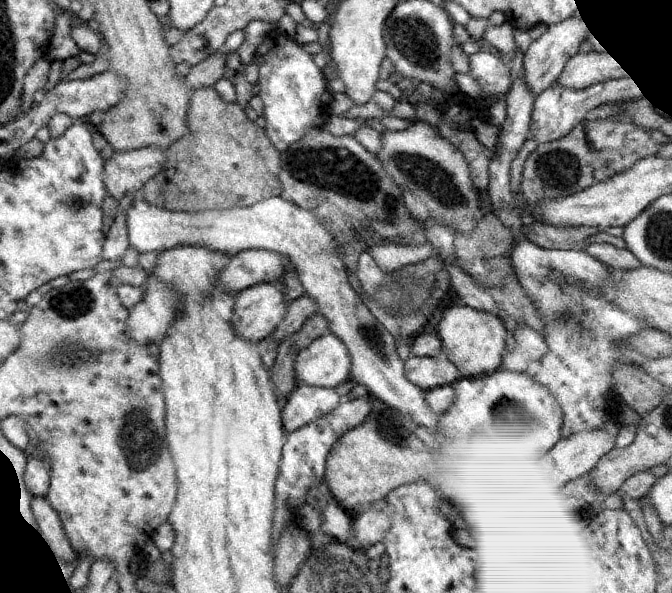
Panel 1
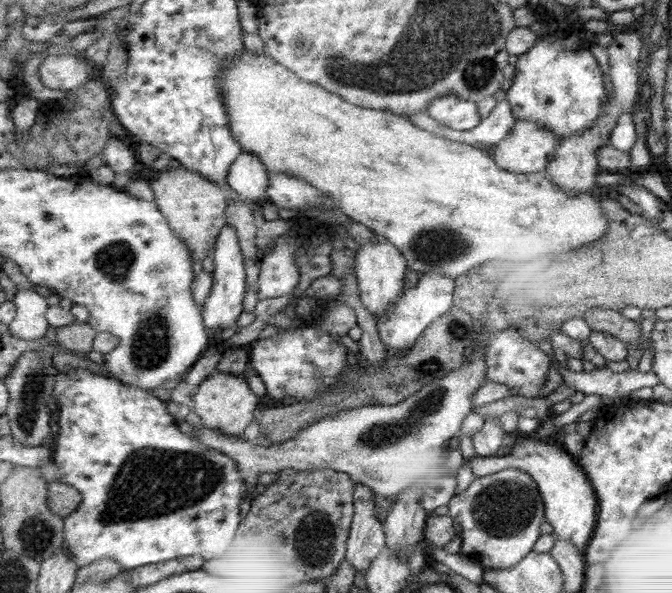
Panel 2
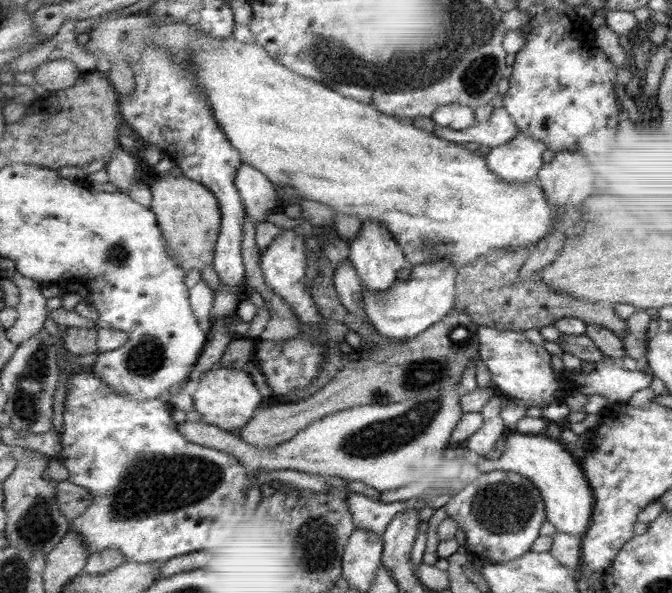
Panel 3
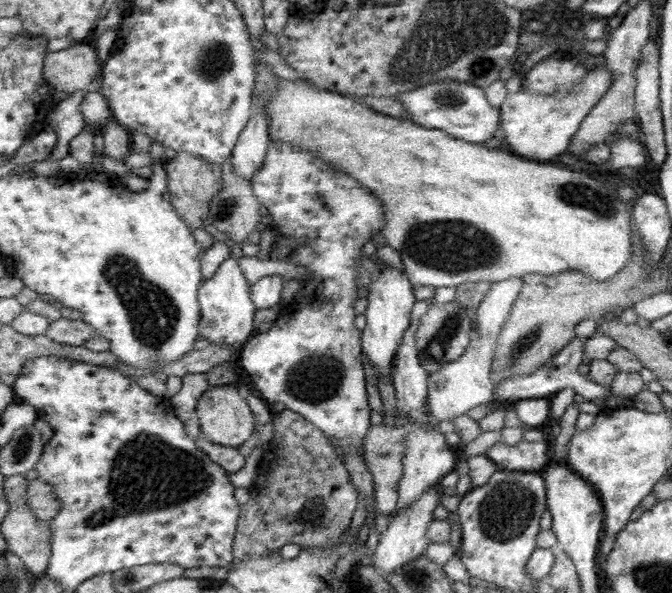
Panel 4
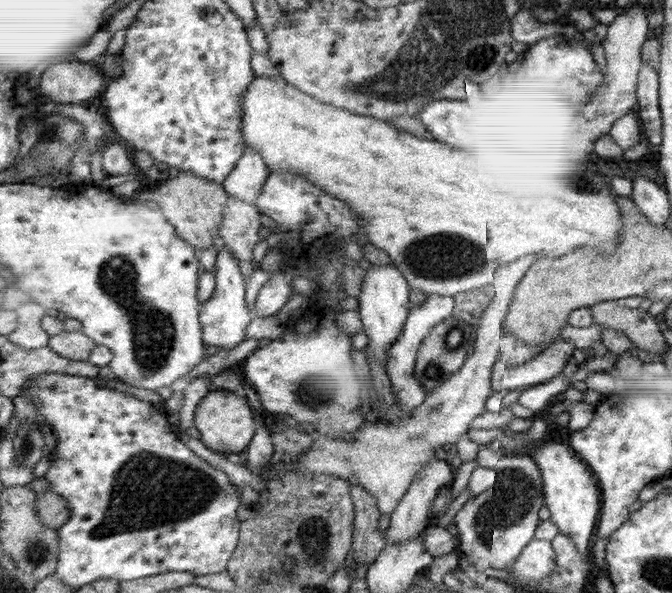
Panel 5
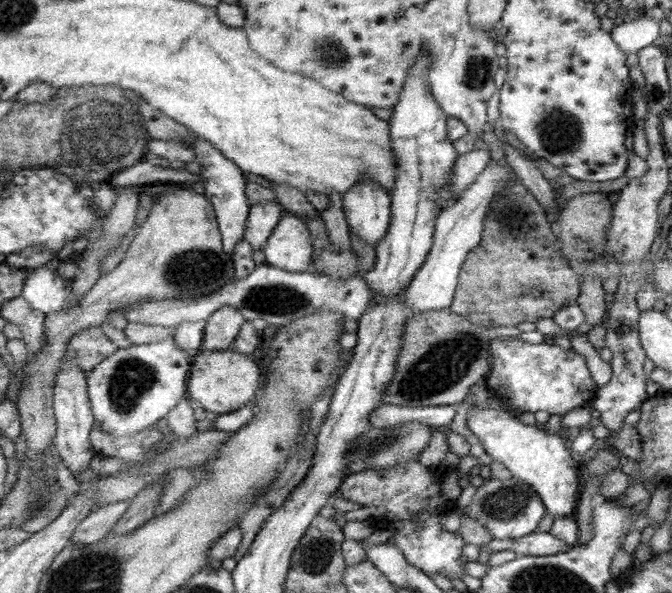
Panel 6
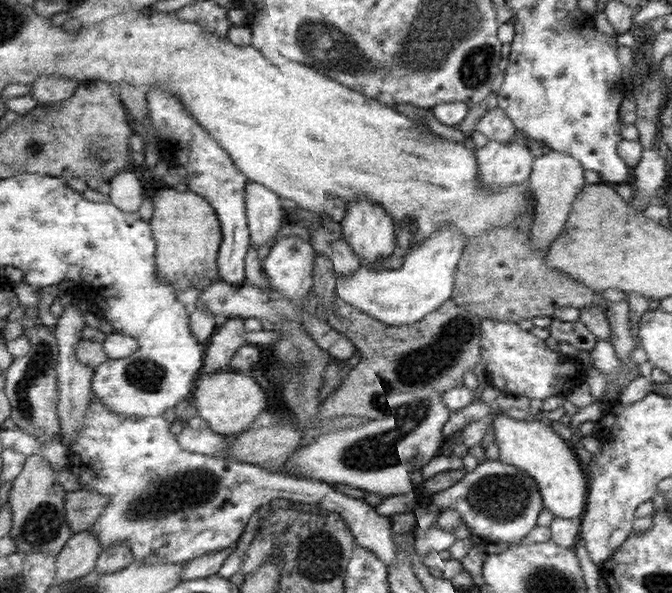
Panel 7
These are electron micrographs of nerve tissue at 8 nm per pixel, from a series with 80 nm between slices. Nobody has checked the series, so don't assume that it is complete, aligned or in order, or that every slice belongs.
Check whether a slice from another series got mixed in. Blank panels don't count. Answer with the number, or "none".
none

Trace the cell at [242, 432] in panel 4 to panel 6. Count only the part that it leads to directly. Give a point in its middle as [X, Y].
[224, 382]

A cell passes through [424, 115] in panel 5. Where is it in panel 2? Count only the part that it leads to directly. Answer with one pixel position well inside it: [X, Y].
[455, 112]

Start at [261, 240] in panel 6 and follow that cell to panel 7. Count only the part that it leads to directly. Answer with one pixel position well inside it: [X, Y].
[267, 215]

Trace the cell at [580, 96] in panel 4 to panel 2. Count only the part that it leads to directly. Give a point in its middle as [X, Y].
[525, 150]

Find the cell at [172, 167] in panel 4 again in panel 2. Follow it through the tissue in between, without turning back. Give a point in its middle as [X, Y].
[197, 208]

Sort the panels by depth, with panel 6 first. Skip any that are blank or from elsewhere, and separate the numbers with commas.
6, 1, 7, 3, 2, 5, 4

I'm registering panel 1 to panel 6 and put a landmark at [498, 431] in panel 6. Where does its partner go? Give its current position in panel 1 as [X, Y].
[357, 87]

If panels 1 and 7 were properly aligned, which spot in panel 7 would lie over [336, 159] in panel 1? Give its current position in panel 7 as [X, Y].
[447, 364]

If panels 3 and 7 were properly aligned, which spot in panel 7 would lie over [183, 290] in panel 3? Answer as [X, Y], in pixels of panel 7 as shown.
[186, 300]

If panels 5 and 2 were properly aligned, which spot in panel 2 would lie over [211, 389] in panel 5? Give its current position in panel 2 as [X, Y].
[211, 377]

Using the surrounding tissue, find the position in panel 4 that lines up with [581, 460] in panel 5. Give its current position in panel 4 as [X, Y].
[581, 472]

